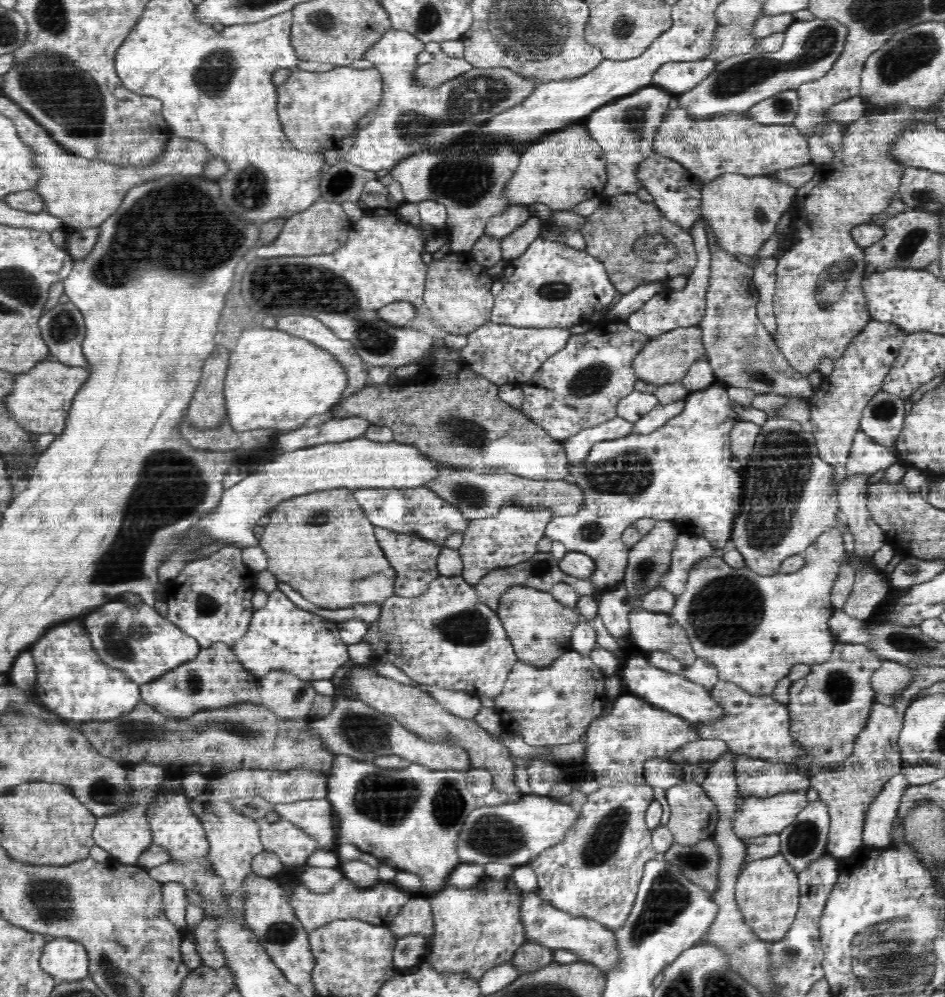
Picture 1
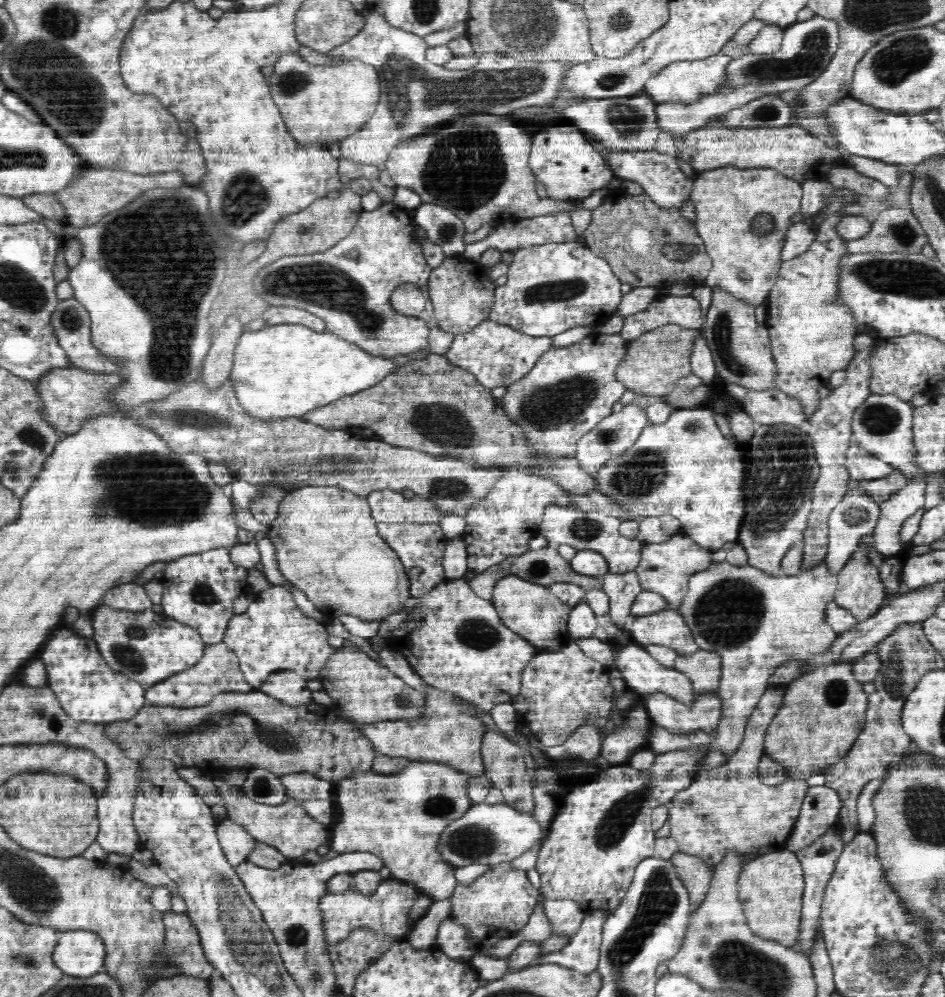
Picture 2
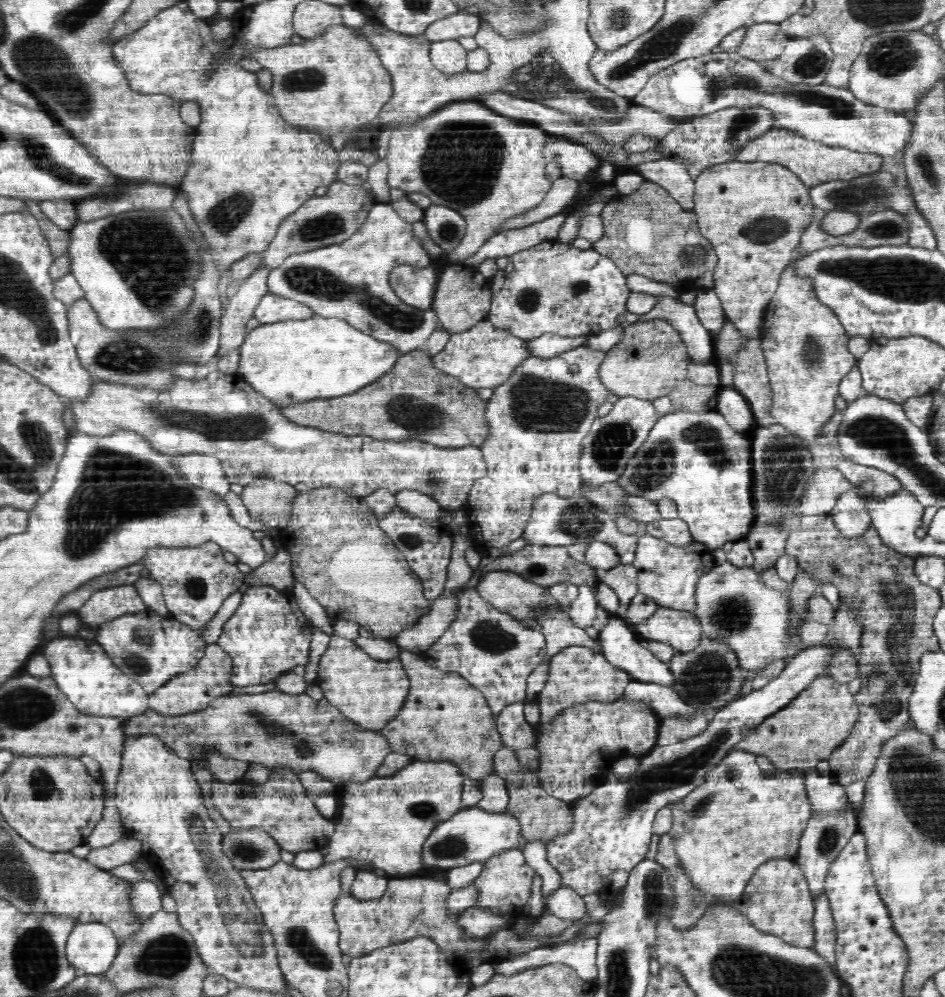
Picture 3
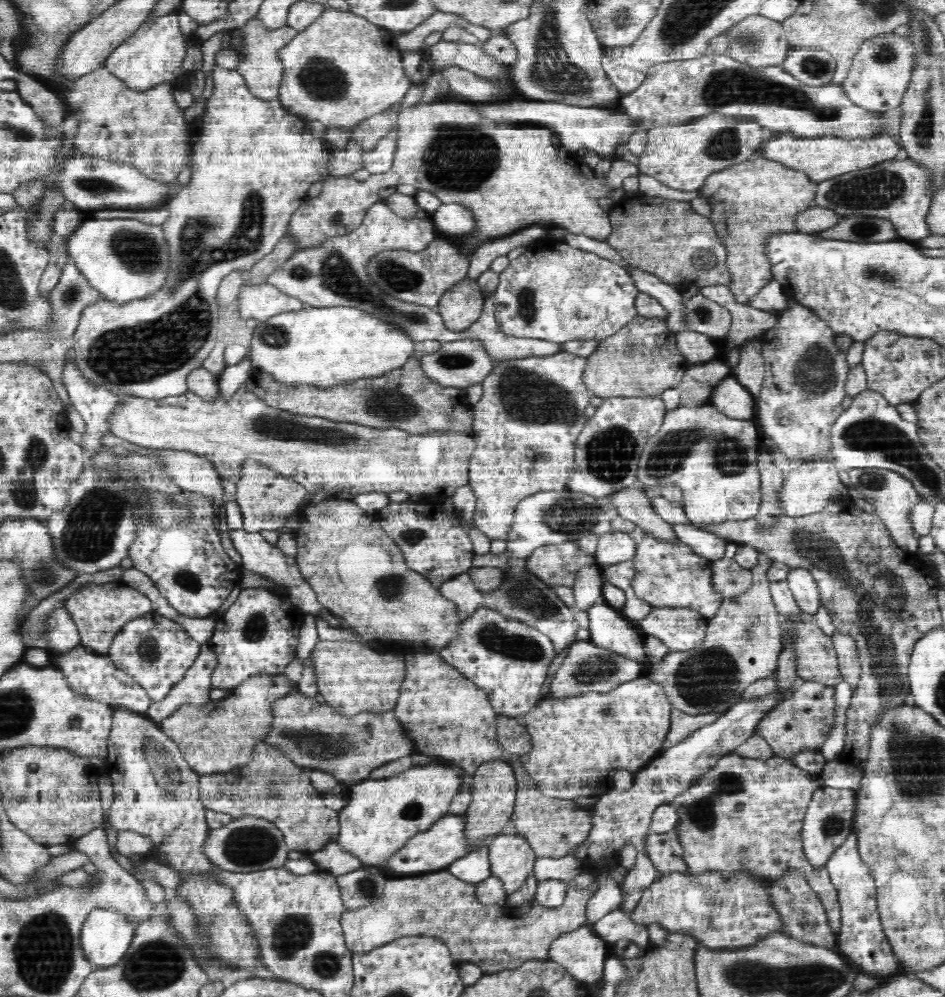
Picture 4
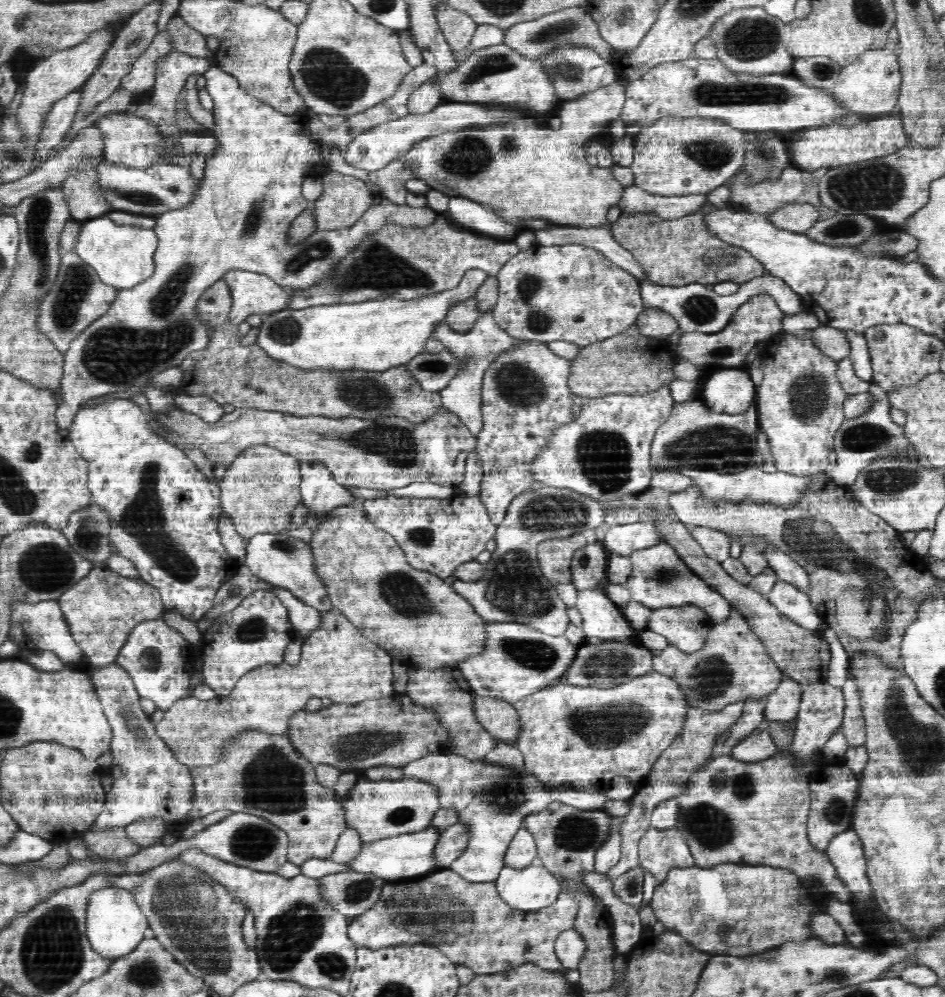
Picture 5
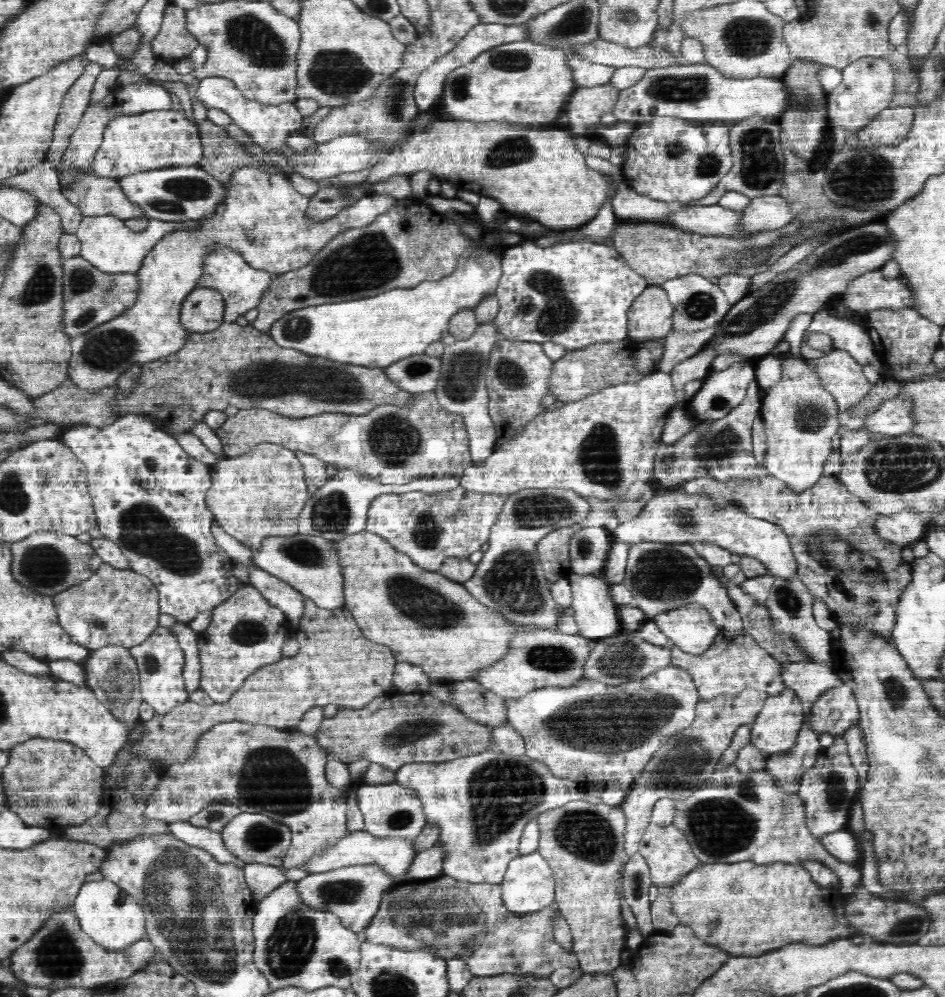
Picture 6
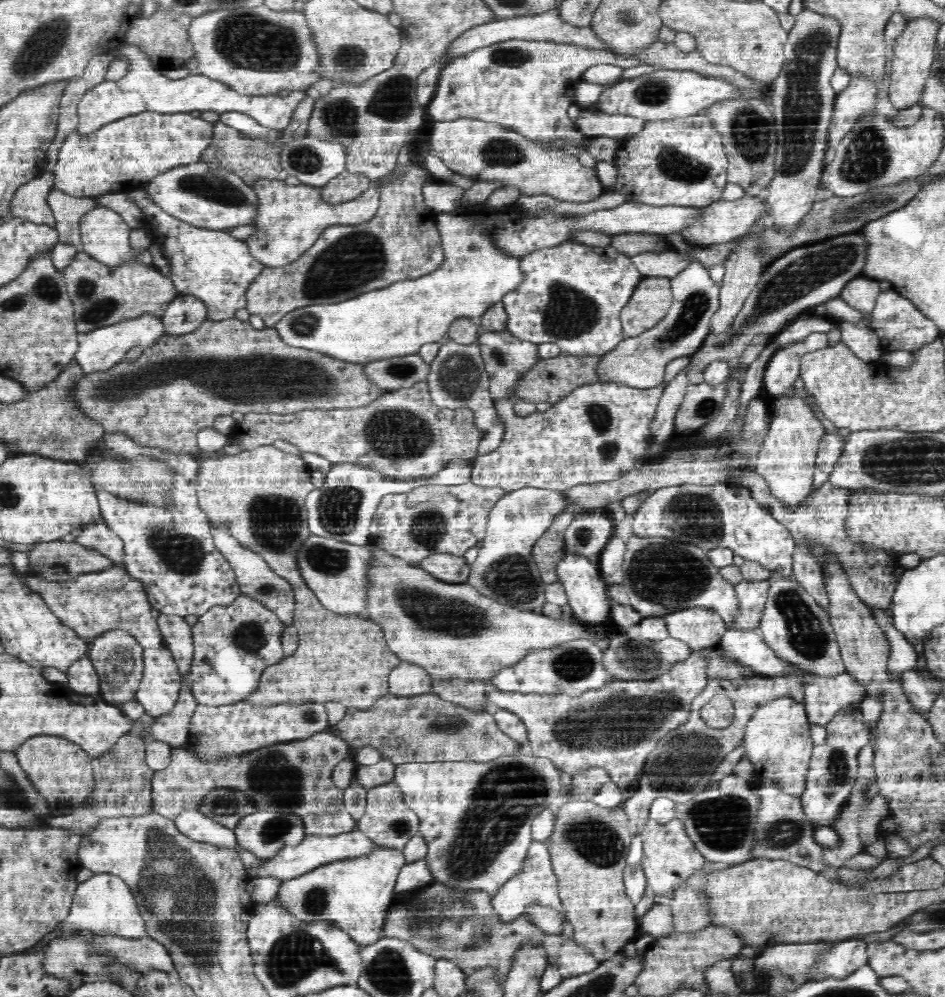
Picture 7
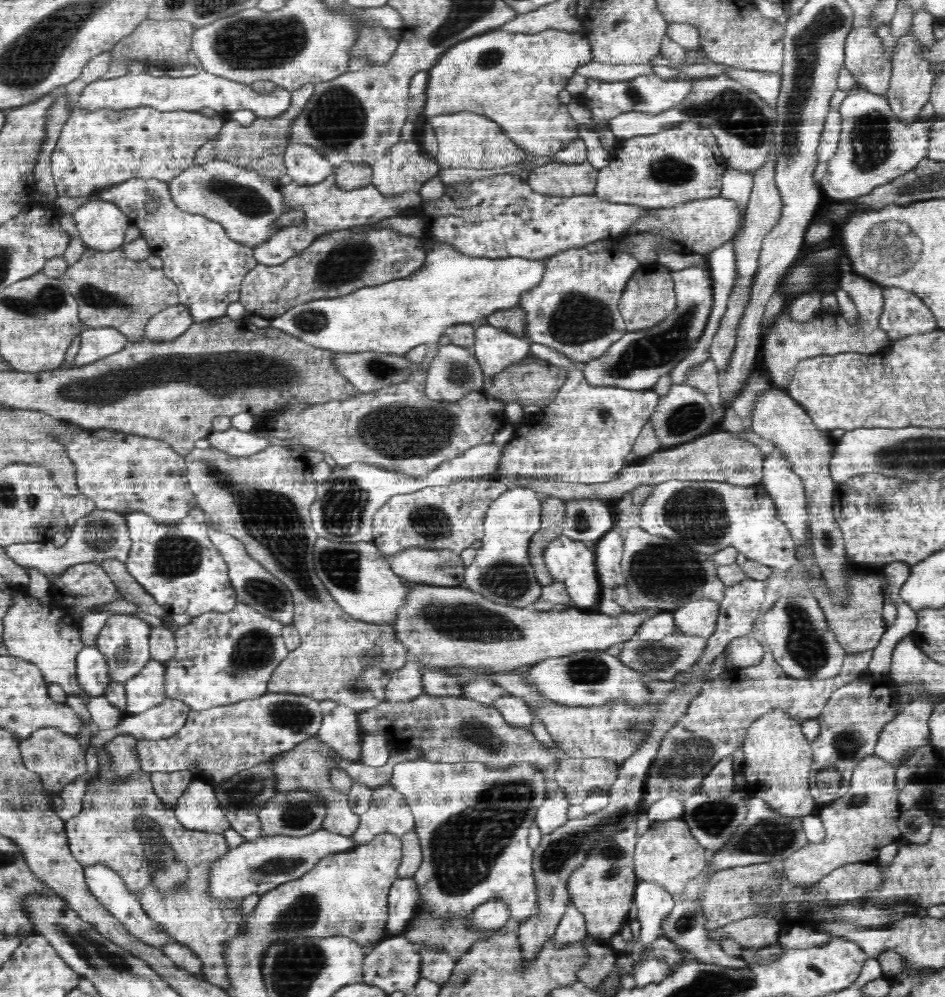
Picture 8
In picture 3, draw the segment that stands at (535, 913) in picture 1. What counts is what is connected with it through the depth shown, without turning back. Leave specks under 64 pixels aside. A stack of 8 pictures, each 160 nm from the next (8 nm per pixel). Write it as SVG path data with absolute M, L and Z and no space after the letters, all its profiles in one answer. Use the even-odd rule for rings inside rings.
M564 886L554 890L548 898L548 911L554 916L564 920L577 921L587 916L586 903L584 897L580 896L575 890Z

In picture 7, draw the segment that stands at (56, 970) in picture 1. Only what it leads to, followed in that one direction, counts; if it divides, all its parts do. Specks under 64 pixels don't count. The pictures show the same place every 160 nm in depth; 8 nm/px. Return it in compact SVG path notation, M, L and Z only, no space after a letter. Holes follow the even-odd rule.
M96 873L86 882L81 882L75 890L72 906L68 916L56 926L52 932L48 932L40 942L33 947L45 946L48 940L60 937L65 931L87 931L100 936L121 936L122 938L139 939L147 936L145 920L137 907L131 888L118 876L109 873Z

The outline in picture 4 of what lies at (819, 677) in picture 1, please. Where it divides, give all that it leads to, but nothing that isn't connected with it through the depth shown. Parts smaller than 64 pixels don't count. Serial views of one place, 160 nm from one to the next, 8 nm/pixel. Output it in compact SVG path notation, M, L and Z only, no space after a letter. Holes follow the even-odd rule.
M812 681L799 682L795 690L758 722L755 733L778 757L792 760L803 751L821 751L836 718L834 687Z

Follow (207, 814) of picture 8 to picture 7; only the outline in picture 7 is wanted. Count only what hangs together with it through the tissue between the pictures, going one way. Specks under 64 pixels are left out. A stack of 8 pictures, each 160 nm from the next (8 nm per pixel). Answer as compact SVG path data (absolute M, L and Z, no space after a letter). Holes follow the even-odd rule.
M200 808L187 809L174 821L177 829L192 840L220 845L222 848L232 848L234 850L239 846L233 829L226 828L223 824L218 824L202 815Z

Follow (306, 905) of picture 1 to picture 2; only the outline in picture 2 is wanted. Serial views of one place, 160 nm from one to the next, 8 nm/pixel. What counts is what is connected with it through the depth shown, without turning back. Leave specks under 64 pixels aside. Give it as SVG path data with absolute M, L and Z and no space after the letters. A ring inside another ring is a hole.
M394 878L383 881L377 890L369 895L360 894L354 888L343 893L326 893L320 902L320 909L327 944L340 943L354 930L370 930L374 931L374 934L386 935L387 938L404 940L416 927L416 922L408 922L408 911L420 895L415 886Z

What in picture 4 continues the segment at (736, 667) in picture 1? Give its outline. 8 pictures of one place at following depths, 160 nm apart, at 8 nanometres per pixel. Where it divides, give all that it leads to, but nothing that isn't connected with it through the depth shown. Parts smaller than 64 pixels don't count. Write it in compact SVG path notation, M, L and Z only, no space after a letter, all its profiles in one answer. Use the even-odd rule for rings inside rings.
M722 557L710 566L713 588L721 593L723 600L736 598L738 594L750 590L753 582L751 569L742 568L734 558Z

